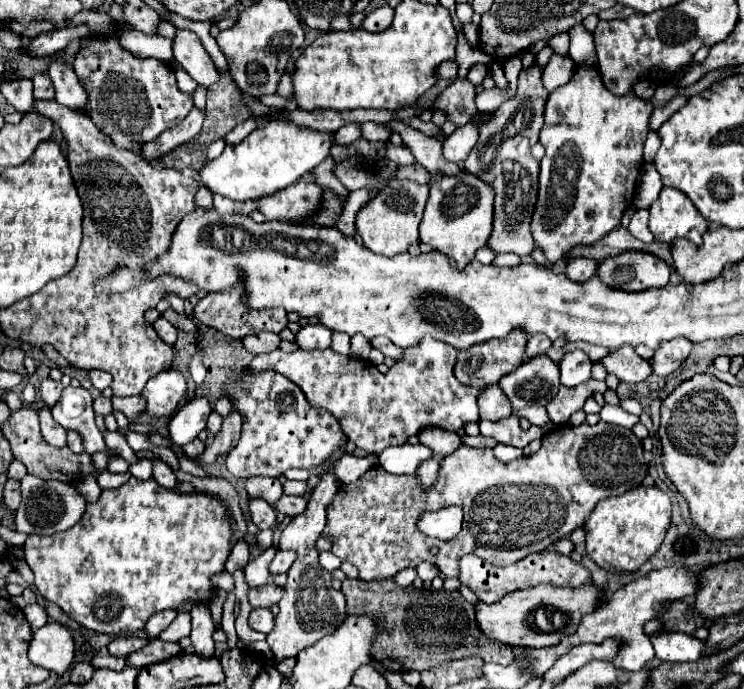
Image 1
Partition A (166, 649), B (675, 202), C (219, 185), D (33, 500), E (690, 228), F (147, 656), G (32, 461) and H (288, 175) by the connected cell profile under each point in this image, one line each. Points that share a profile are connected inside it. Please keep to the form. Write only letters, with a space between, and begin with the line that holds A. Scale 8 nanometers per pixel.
A F
B E
C H
D
G

